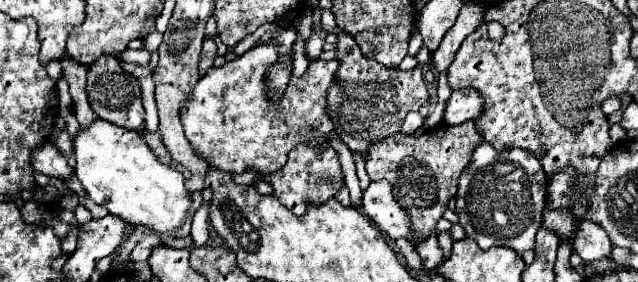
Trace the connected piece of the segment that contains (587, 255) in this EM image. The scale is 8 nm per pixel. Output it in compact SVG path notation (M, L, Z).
M581 221L577 229L577 237L573 239L573 249L581 255L581 259L595 261L609 257L613 243L609 241L609 235L605 233L605 229L601 229L601 225Z

